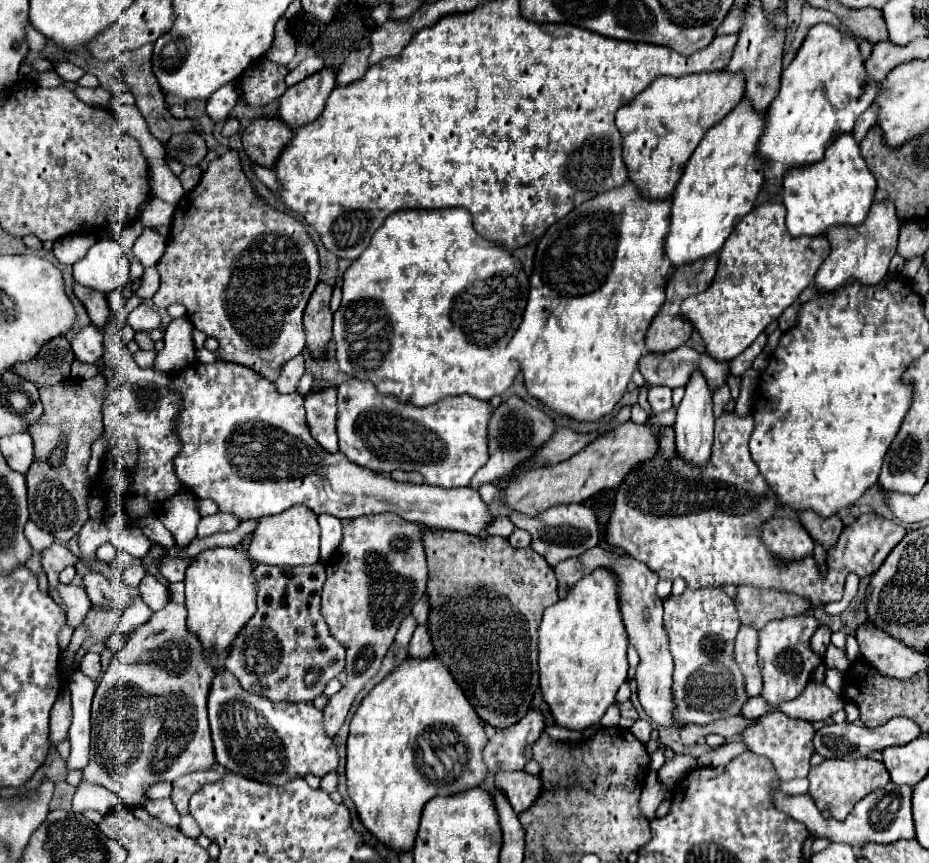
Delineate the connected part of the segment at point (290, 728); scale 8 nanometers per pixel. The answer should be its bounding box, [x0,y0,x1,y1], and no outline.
[208,670,338,784]

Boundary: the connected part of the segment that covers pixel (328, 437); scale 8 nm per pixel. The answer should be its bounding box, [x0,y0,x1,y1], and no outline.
[304,388,338,454]

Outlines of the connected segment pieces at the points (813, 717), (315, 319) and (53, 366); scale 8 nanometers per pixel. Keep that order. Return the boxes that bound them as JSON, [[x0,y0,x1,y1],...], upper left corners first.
[[780,682,842,722],[304,284,332,358],[14,336,74,386]]

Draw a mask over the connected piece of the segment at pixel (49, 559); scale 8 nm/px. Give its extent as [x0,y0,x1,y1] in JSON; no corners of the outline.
[42,544,76,612]

